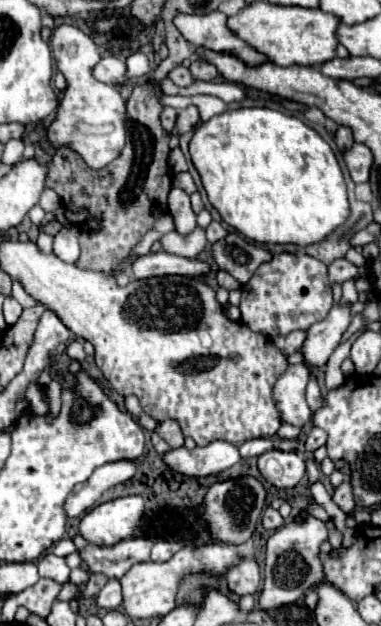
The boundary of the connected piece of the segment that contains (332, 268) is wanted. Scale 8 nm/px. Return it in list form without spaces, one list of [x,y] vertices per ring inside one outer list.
[[[338,258],[328,266],[328,276],[332,282],[342,284],[346,280],[354,280],[356,276],[364,276],[364,268],[356,268],[346,258]]]

